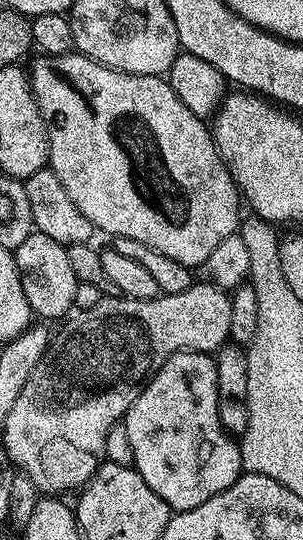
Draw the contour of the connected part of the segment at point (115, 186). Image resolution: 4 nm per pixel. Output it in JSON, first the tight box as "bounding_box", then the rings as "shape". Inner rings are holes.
{"bounding_box":[30,51,242,267],"shape":[[[75,51],[61,57],[40,55],[37,58],[32,69],[30,65],[30,80],[32,94],[36,96],[36,102],[44,116],[44,126],[48,129],[48,165],[56,172],[58,179],[62,179],[62,187],[66,187],[66,195],[74,199],[74,207],[78,207],[78,211],[82,211],[82,215],[86,215],[86,219],[90,219],[90,223],[99,232],[101,229],[104,233],[112,233],[113,238],[138,239],[138,243],[146,243],[146,247],[154,251],[162,251],[162,255],[174,259],[174,263],[182,263],[189,267],[203,266],[204,261],[210,256],[210,251],[214,251],[214,247],[218,247],[222,239],[237,232],[242,220],[240,191],[232,182],[232,177],[216,149],[216,140],[212,137],[211,128],[198,115],[194,115],[194,111],[190,111],[190,107],[186,107],[186,103],[182,103],[178,95],[174,95],[174,91],[163,76],[123,73]]]}

